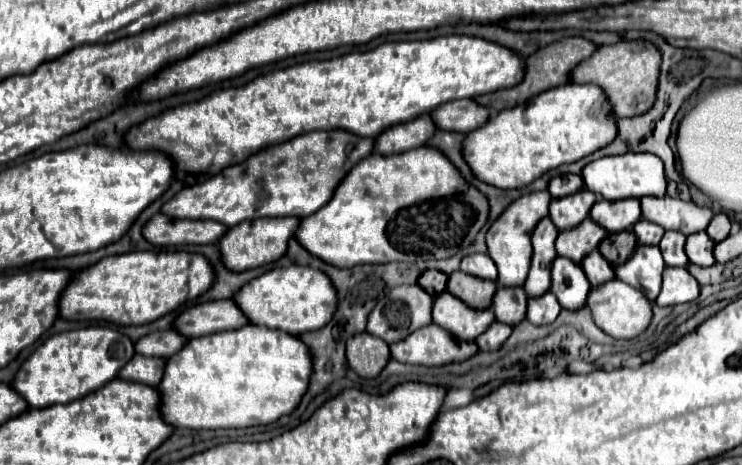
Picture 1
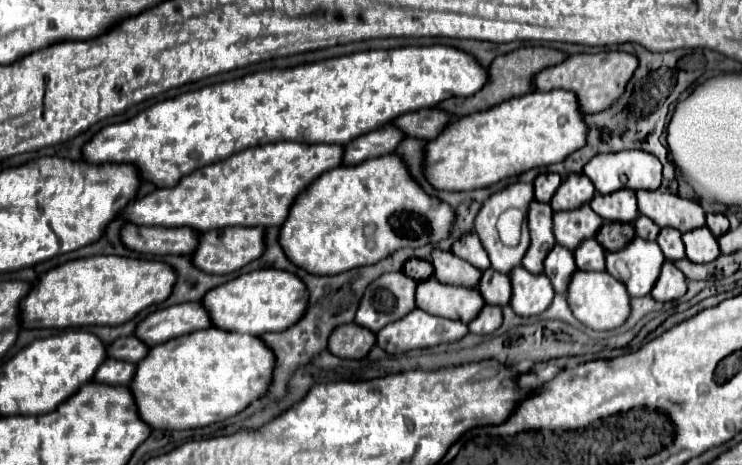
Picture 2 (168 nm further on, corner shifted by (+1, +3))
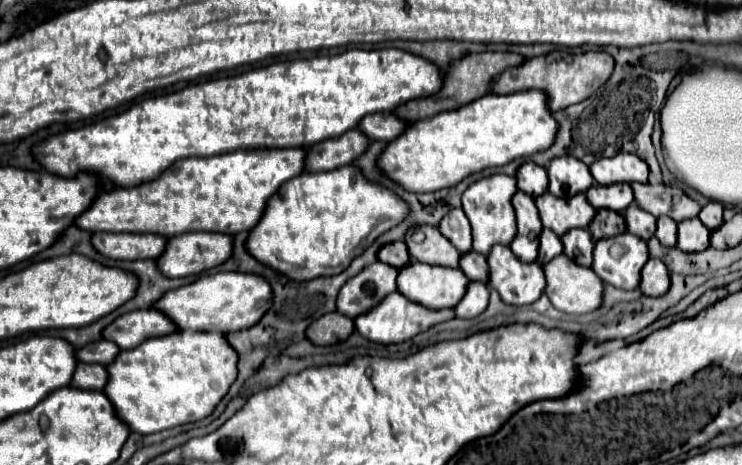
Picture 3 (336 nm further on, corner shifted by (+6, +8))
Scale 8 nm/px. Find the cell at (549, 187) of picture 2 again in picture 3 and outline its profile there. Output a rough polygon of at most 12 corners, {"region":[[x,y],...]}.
{"region":[[533,162],[517,170],[517,186],[529,196],[547,192],[547,170]]}

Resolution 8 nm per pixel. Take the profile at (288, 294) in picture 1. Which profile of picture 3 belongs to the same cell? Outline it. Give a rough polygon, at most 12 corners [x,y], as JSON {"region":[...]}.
{"region":[[219,272],[157,304],[179,330],[237,332],[273,306],[249,272]]}

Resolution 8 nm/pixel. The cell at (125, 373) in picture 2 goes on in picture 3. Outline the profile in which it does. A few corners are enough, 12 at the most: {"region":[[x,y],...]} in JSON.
{"region":[[79,362],[71,386],[103,390],[107,368]]}

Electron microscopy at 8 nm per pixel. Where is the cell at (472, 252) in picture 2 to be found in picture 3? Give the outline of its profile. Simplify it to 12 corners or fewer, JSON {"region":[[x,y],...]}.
{"region":[[461,208],[451,210],[439,232],[461,252],[473,248],[471,224]]}

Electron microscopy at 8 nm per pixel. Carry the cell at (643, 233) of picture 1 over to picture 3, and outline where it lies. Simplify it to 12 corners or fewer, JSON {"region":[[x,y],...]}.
{"region":[[631,204],[627,230],[643,240],[655,234],[655,216]]}

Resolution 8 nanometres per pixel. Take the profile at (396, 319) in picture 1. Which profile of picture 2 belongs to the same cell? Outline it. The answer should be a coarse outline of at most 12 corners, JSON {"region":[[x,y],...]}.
{"region":[[382,273],[354,323],[380,331],[414,307],[414,279]]}

